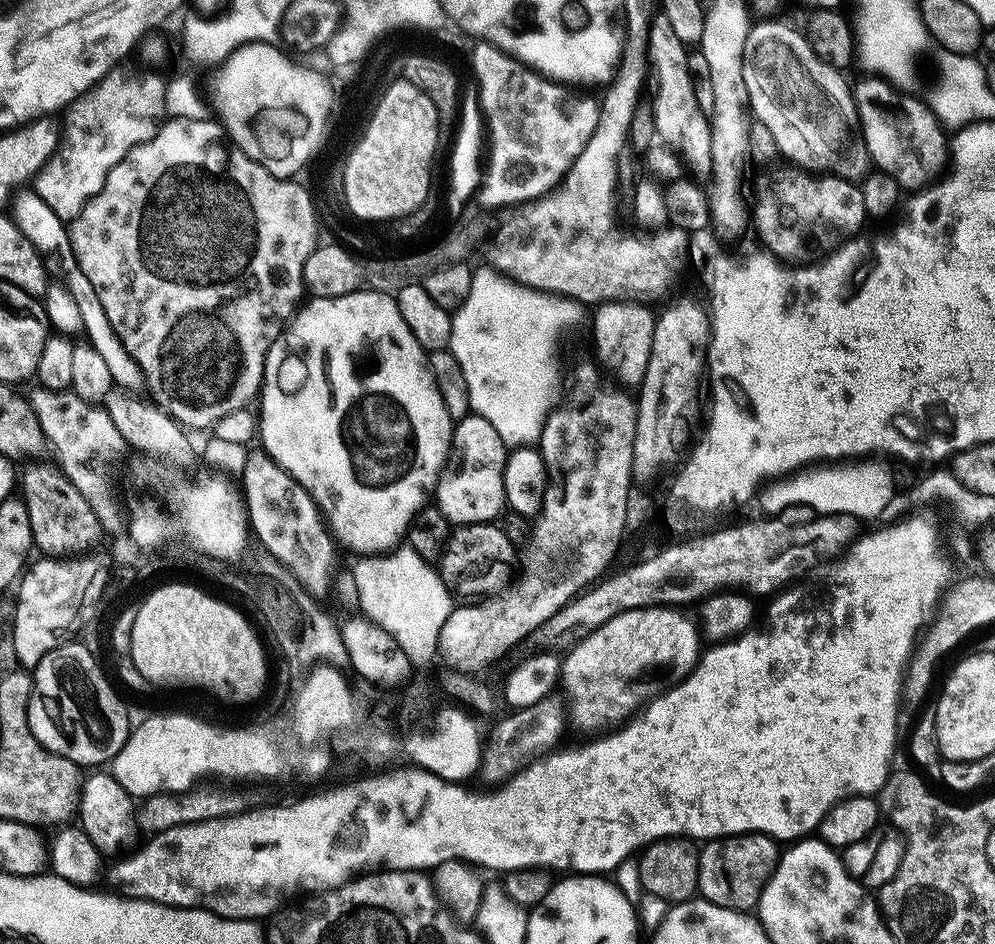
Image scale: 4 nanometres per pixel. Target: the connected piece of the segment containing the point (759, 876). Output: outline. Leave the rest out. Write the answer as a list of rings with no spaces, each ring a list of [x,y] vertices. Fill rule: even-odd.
[[[751,832],[707,841],[699,853],[699,895],[723,908],[752,910],[759,905],[765,882],[776,868],[780,848],[771,836]]]

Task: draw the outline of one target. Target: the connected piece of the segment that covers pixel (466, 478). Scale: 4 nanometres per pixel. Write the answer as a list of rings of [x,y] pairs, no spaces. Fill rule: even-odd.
[[[469,414],[464,420],[455,421],[452,429],[453,449],[460,448],[457,472],[441,475],[434,493],[435,507],[442,510],[449,525],[491,524],[499,521],[506,512],[508,499],[504,485],[504,467],[508,461],[509,449],[498,438],[498,430],[486,422],[486,418]]]

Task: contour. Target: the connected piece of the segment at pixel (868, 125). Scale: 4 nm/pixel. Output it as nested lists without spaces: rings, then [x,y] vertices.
[[[879,78],[864,79],[868,80],[855,85],[854,95],[873,165],[890,174],[904,190],[923,190],[940,180],[950,164],[950,140],[940,119],[923,99],[915,100],[908,96],[912,94]]]

